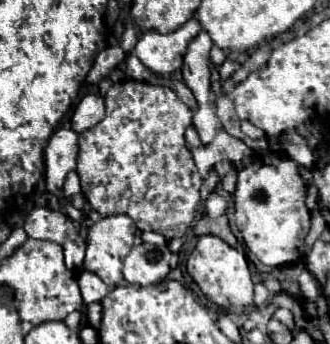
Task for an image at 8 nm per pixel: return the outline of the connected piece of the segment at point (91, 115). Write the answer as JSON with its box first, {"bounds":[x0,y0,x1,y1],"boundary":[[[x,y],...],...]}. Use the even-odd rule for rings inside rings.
{"bounds":[72,93,104,131],"boundary":[[[87,93],[78,103],[74,115],[72,115],[72,127],[76,131],[86,131],[88,127],[94,127],[104,117],[104,98],[98,93]]]}

